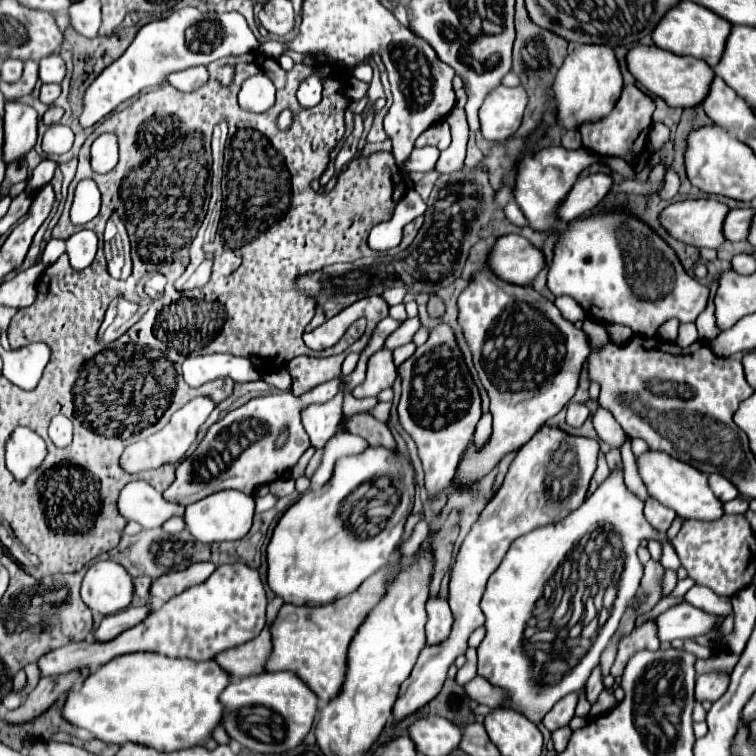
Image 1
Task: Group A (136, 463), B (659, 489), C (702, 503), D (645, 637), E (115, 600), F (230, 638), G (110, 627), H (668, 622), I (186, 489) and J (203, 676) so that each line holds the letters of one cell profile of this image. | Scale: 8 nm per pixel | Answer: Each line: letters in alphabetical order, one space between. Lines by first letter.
A
B C
D
E
F
G
H
I
J

